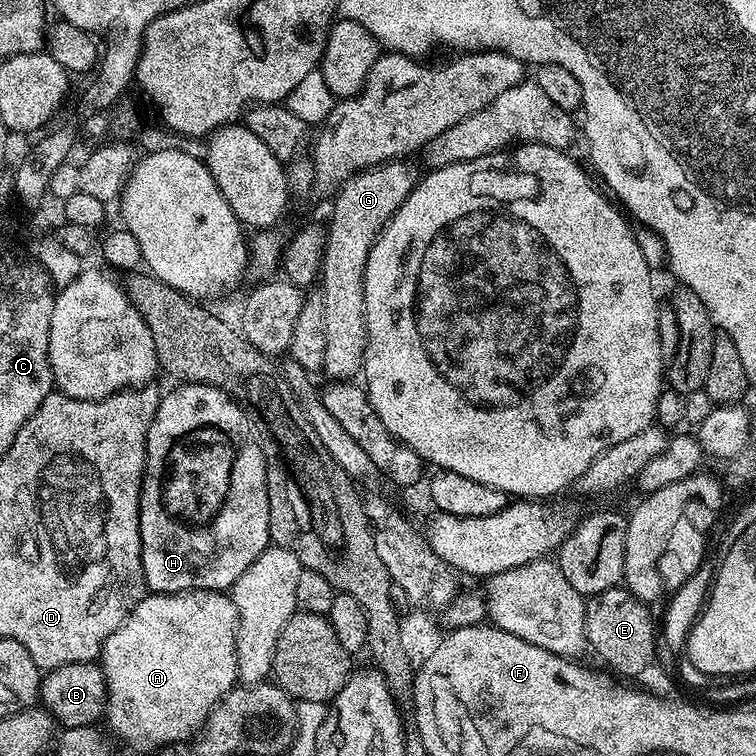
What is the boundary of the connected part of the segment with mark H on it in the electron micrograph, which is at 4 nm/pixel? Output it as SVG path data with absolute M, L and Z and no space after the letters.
M181 383L173 392L165 391L161 395L160 405L148 431L148 456L144 460L144 481L140 487L140 553L144 582L149 593L224 592L231 589L234 581L269 547L268 527L272 524L272 512L268 509L268 468L264 465L264 452L252 433L252 424L247 415L249 416L249 413L233 400L229 393L215 388L213 384Z

